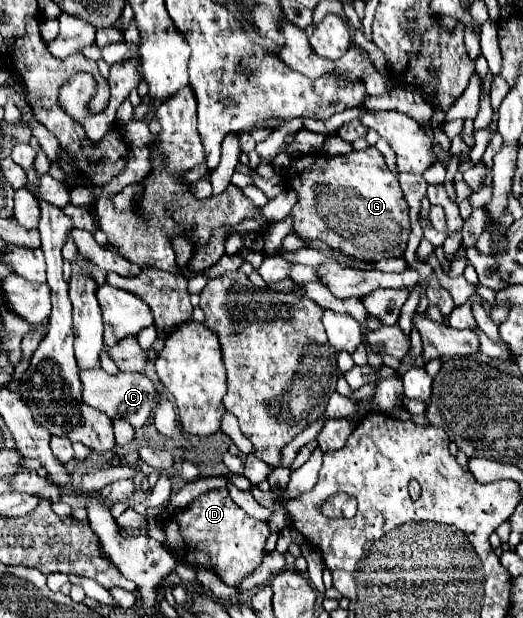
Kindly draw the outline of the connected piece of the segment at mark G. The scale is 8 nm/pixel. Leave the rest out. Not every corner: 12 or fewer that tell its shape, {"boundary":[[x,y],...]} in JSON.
{"boundary":[[375,147],[295,157],[299,237],[403,257],[409,205]]}

